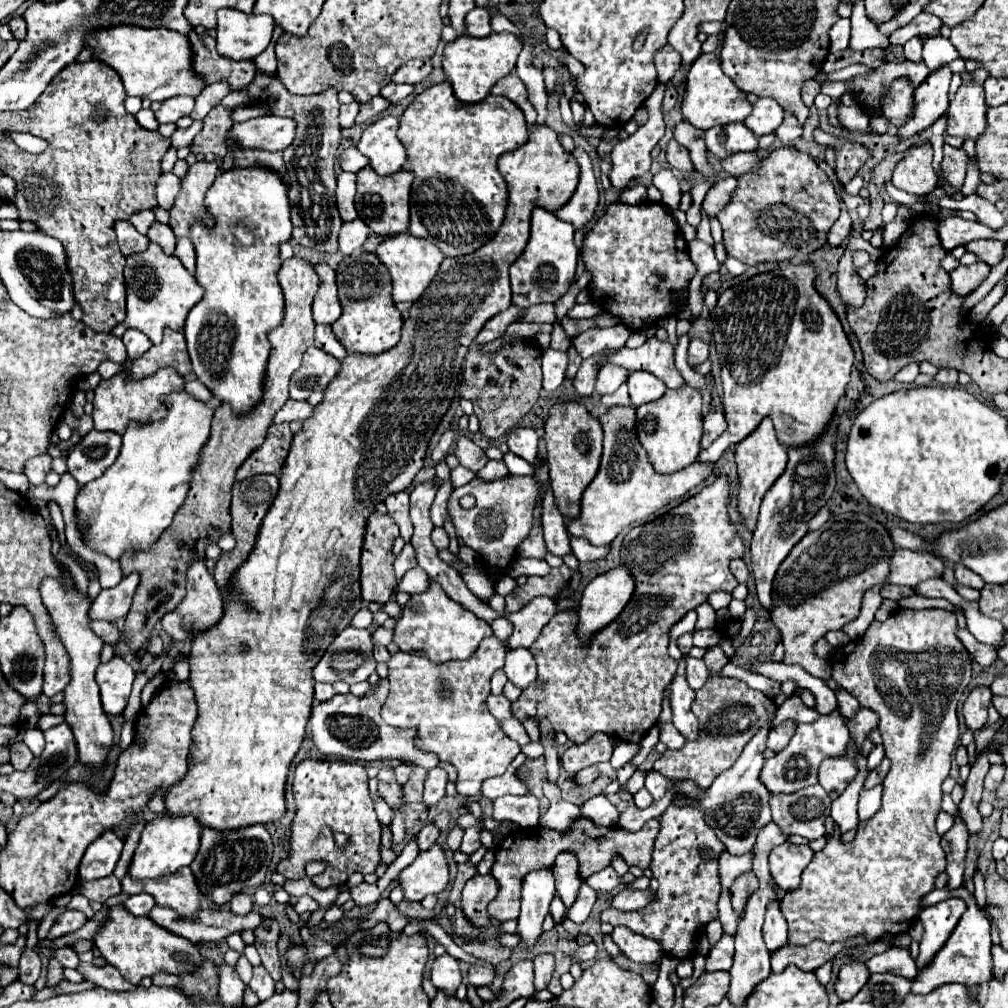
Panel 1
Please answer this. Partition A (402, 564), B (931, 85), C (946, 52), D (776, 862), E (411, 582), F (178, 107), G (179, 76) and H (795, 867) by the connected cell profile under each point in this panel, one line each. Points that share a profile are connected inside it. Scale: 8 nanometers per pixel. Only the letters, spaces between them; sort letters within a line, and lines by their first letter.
A
B
C
D H
E
F
G

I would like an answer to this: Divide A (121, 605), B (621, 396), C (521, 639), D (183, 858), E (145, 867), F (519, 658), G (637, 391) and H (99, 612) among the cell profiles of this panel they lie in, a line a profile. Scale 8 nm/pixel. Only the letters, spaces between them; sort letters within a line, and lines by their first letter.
A H
B
C
D E
F
G

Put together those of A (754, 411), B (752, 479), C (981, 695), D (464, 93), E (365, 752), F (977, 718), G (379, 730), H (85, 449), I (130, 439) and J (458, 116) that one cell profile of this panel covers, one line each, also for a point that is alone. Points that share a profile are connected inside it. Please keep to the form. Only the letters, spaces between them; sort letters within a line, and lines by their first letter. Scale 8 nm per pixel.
A
B
C F
D
E G
H
I
J

